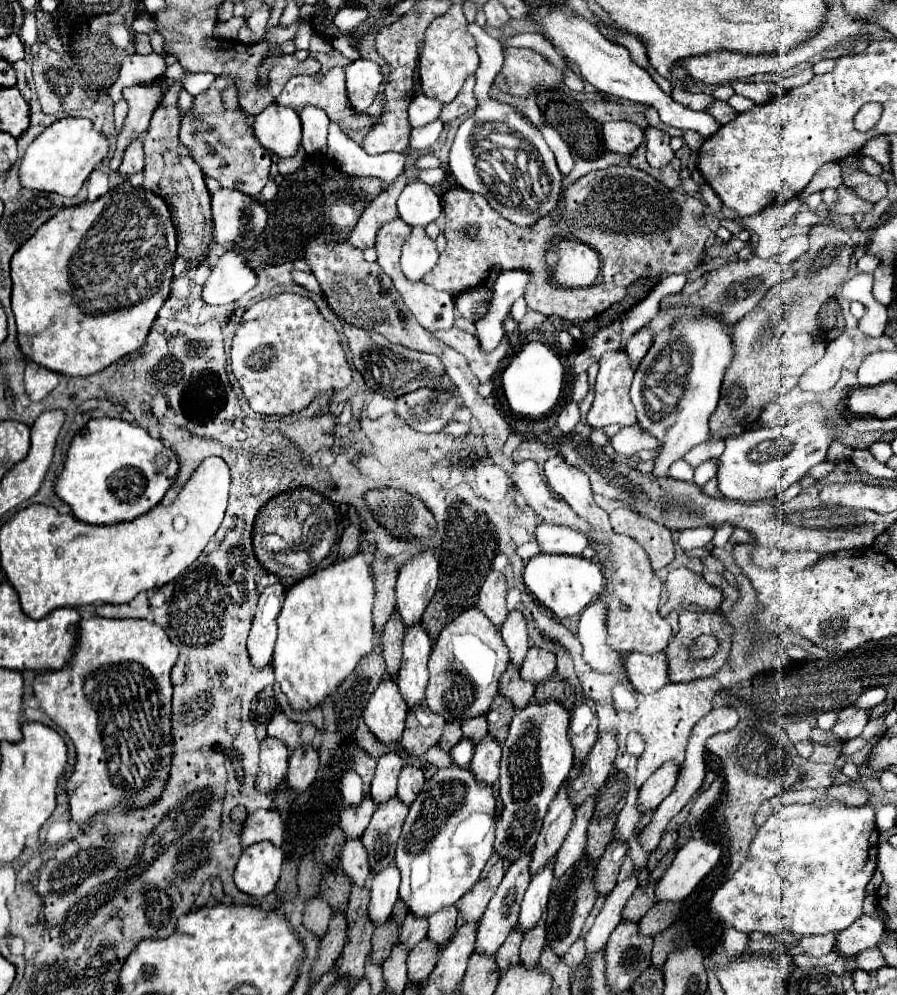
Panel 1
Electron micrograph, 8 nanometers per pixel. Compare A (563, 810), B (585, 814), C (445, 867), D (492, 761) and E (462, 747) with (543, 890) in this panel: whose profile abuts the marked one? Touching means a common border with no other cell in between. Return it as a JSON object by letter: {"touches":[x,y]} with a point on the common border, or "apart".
{"A":{"touches":[543,867]},"B":{"touches":[554,868]},"C":"apart","D":"apart","E":"apart"}

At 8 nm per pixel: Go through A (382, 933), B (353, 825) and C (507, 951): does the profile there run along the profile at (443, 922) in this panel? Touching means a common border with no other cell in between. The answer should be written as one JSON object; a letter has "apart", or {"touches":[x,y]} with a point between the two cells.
{"A":"apart","B":"apart","C":"apart"}

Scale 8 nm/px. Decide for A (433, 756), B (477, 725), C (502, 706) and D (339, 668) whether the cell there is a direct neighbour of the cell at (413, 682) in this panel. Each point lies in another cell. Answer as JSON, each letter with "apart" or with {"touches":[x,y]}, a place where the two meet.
{"A":"apart","B":"apart","C":"apart","D":"apart"}

